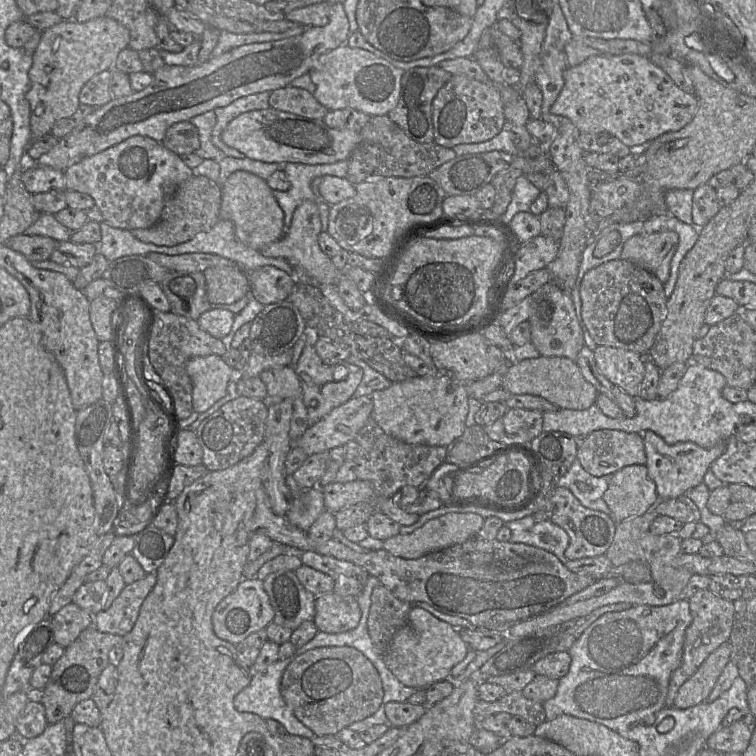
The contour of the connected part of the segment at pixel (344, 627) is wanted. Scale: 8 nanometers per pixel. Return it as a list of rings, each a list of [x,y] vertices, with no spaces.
[[[334,591],[316,597],[314,623],[318,631],[338,634],[355,629],[361,617],[361,609],[356,597],[340,596]]]

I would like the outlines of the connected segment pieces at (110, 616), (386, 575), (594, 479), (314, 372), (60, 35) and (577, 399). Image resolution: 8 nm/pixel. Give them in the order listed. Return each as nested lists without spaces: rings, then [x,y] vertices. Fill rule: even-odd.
[[[156,572],[132,584],[126,584],[107,610],[93,615],[93,626],[100,632],[124,636],[129,633],[138,618],[140,607],[156,584]]]
[[[262,487],[257,491],[252,533],[264,534],[291,551],[312,551],[351,562],[377,578],[402,601],[425,602],[443,614],[464,618],[479,629],[502,633],[507,633],[512,624],[549,611],[598,580],[570,571],[553,553],[542,548],[498,541],[496,535],[504,524],[499,517],[489,516],[484,519],[482,528],[465,542],[418,559],[400,558],[385,549],[356,552],[334,537],[327,541],[312,540],[308,532],[272,511],[270,498]]]
[[[576,458],[570,469],[558,478],[557,486],[569,489],[584,507],[610,516],[611,510],[604,501],[603,494],[611,478],[610,474],[601,477],[589,474]]]
[[[306,335],[306,345],[295,367],[303,393],[303,402],[308,413],[309,426],[351,399],[363,377],[362,369],[354,364],[345,361],[333,365],[322,363],[314,347],[317,339],[318,337]]]
[[[106,15],[86,22],[62,20],[42,31],[28,72],[31,87],[25,95],[30,106],[32,141],[50,134],[56,122],[75,113],[80,106],[81,88],[96,74],[114,68],[119,52],[128,48],[129,40],[129,30]]]
[[[538,356],[510,363],[501,387],[511,394],[532,394],[547,399],[558,408],[588,409],[596,404],[597,389],[582,375],[576,361],[559,356]]]

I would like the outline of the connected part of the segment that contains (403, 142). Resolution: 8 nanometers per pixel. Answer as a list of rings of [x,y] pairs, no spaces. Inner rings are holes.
[[[387,115],[373,116],[360,129],[360,141],[348,157],[346,179],[356,185],[372,177],[426,176],[456,157],[452,148],[434,142],[419,143],[408,137]]]

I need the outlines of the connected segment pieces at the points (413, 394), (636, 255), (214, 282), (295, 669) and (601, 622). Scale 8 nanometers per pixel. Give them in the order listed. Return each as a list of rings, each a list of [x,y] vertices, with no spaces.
[[[450,374],[416,376],[394,382],[388,388],[370,395],[373,402],[371,418],[389,436],[412,445],[448,446],[461,436],[468,415],[468,393],[465,383]]]
[[[660,231],[628,238],[620,259],[630,261],[653,273],[663,284],[669,279],[670,264],[679,243],[674,231]]]
[[[235,266],[210,267],[203,271],[210,304],[233,304],[250,290],[249,275]]]
[[[348,646],[314,648],[294,657],[283,673],[280,691],[294,716],[315,736],[336,735],[343,728],[370,717],[378,711],[384,696],[377,669],[363,653]]]
[[[680,599],[664,606],[651,606],[646,604],[634,605],[631,608],[623,611],[607,612],[603,614],[583,632],[583,634],[569,649],[568,652],[570,653],[572,659],[570,670],[567,675],[559,680],[559,686],[556,695],[544,703],[546,720],[553,720],[563,714],[572,715],[578,718],[583,718],[602,724],[627,739],[629,733],[634,733],[636,723],[639,724],[640,720],[644,720],[646,716],[650,714],[656,714],[665,707],[670,678],[672,673],[681,665],[685,632],[691,621],[692,615],[689,601],[686,599]]]

